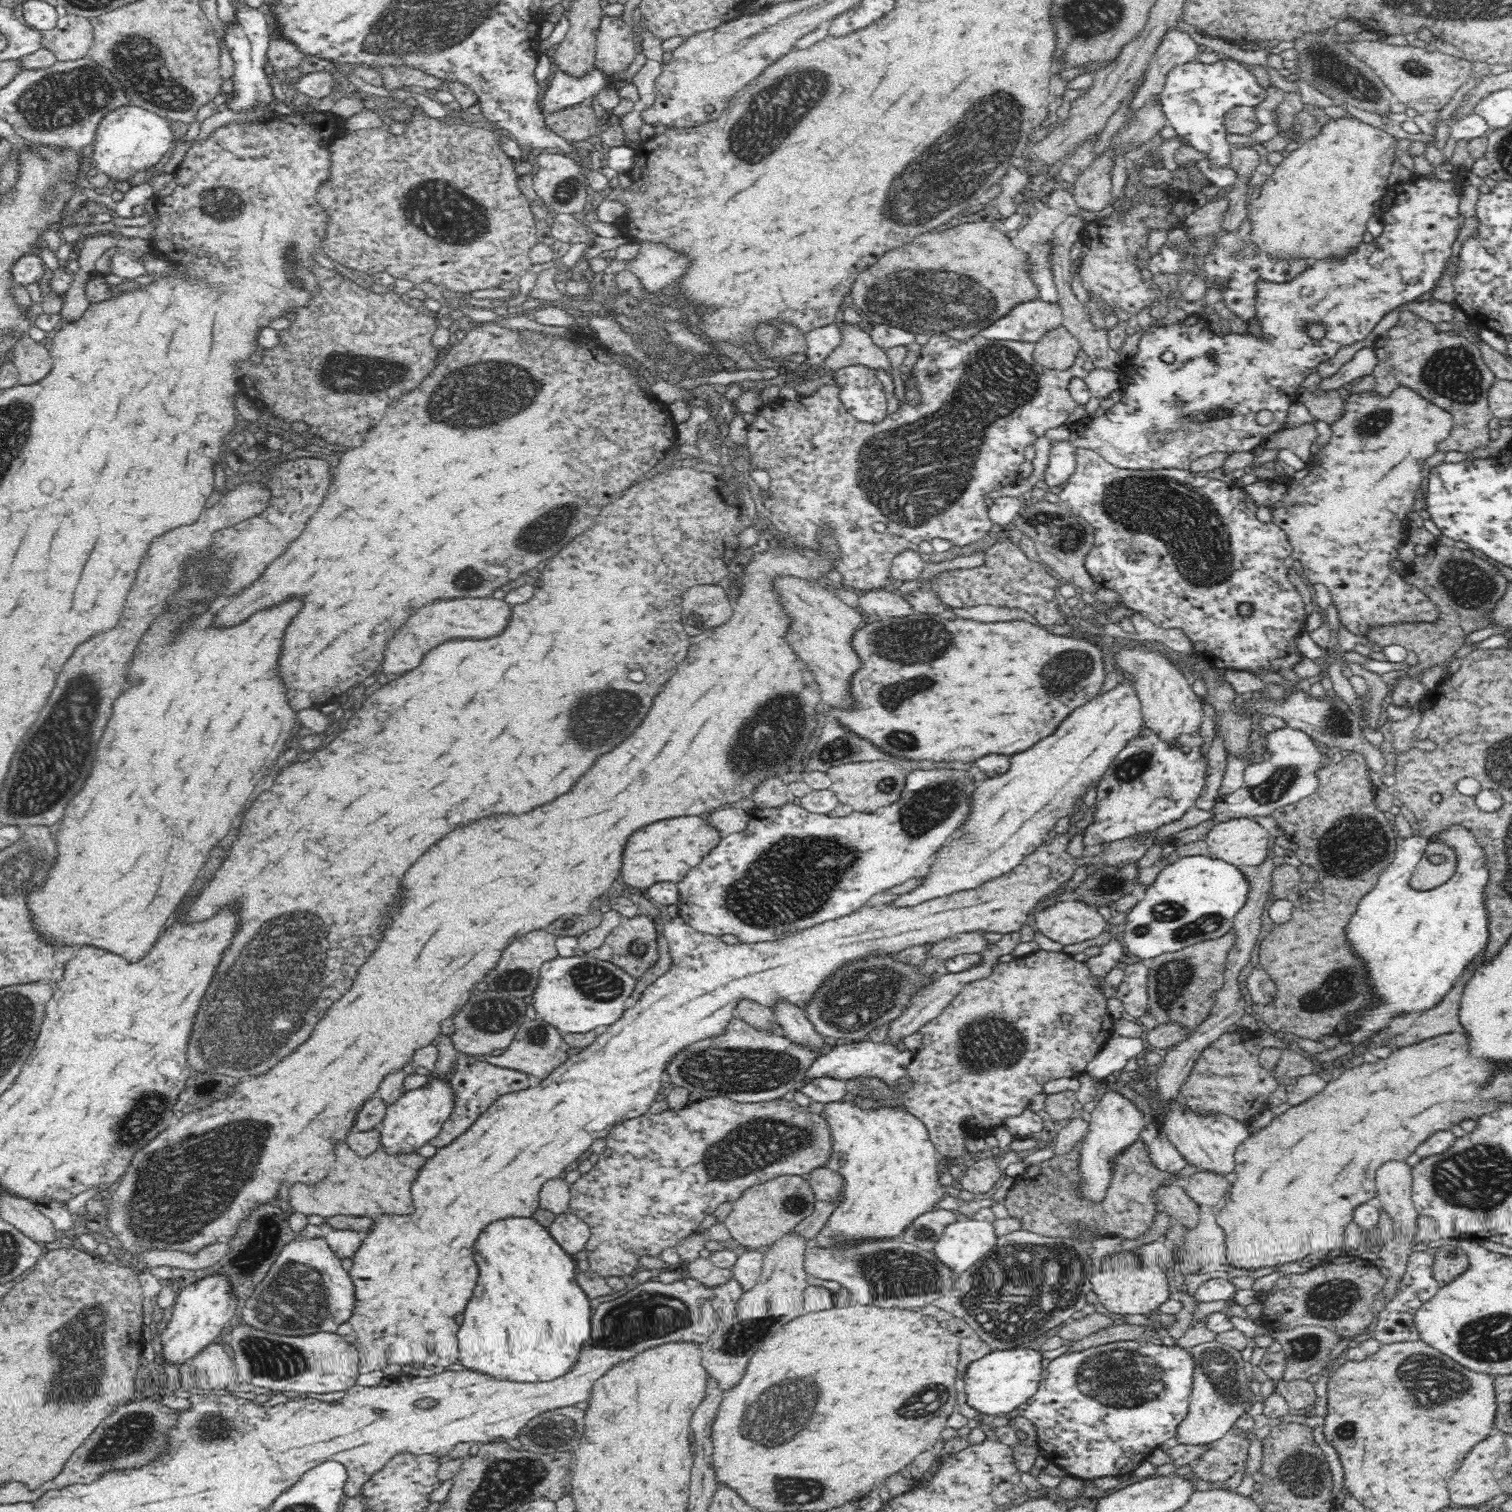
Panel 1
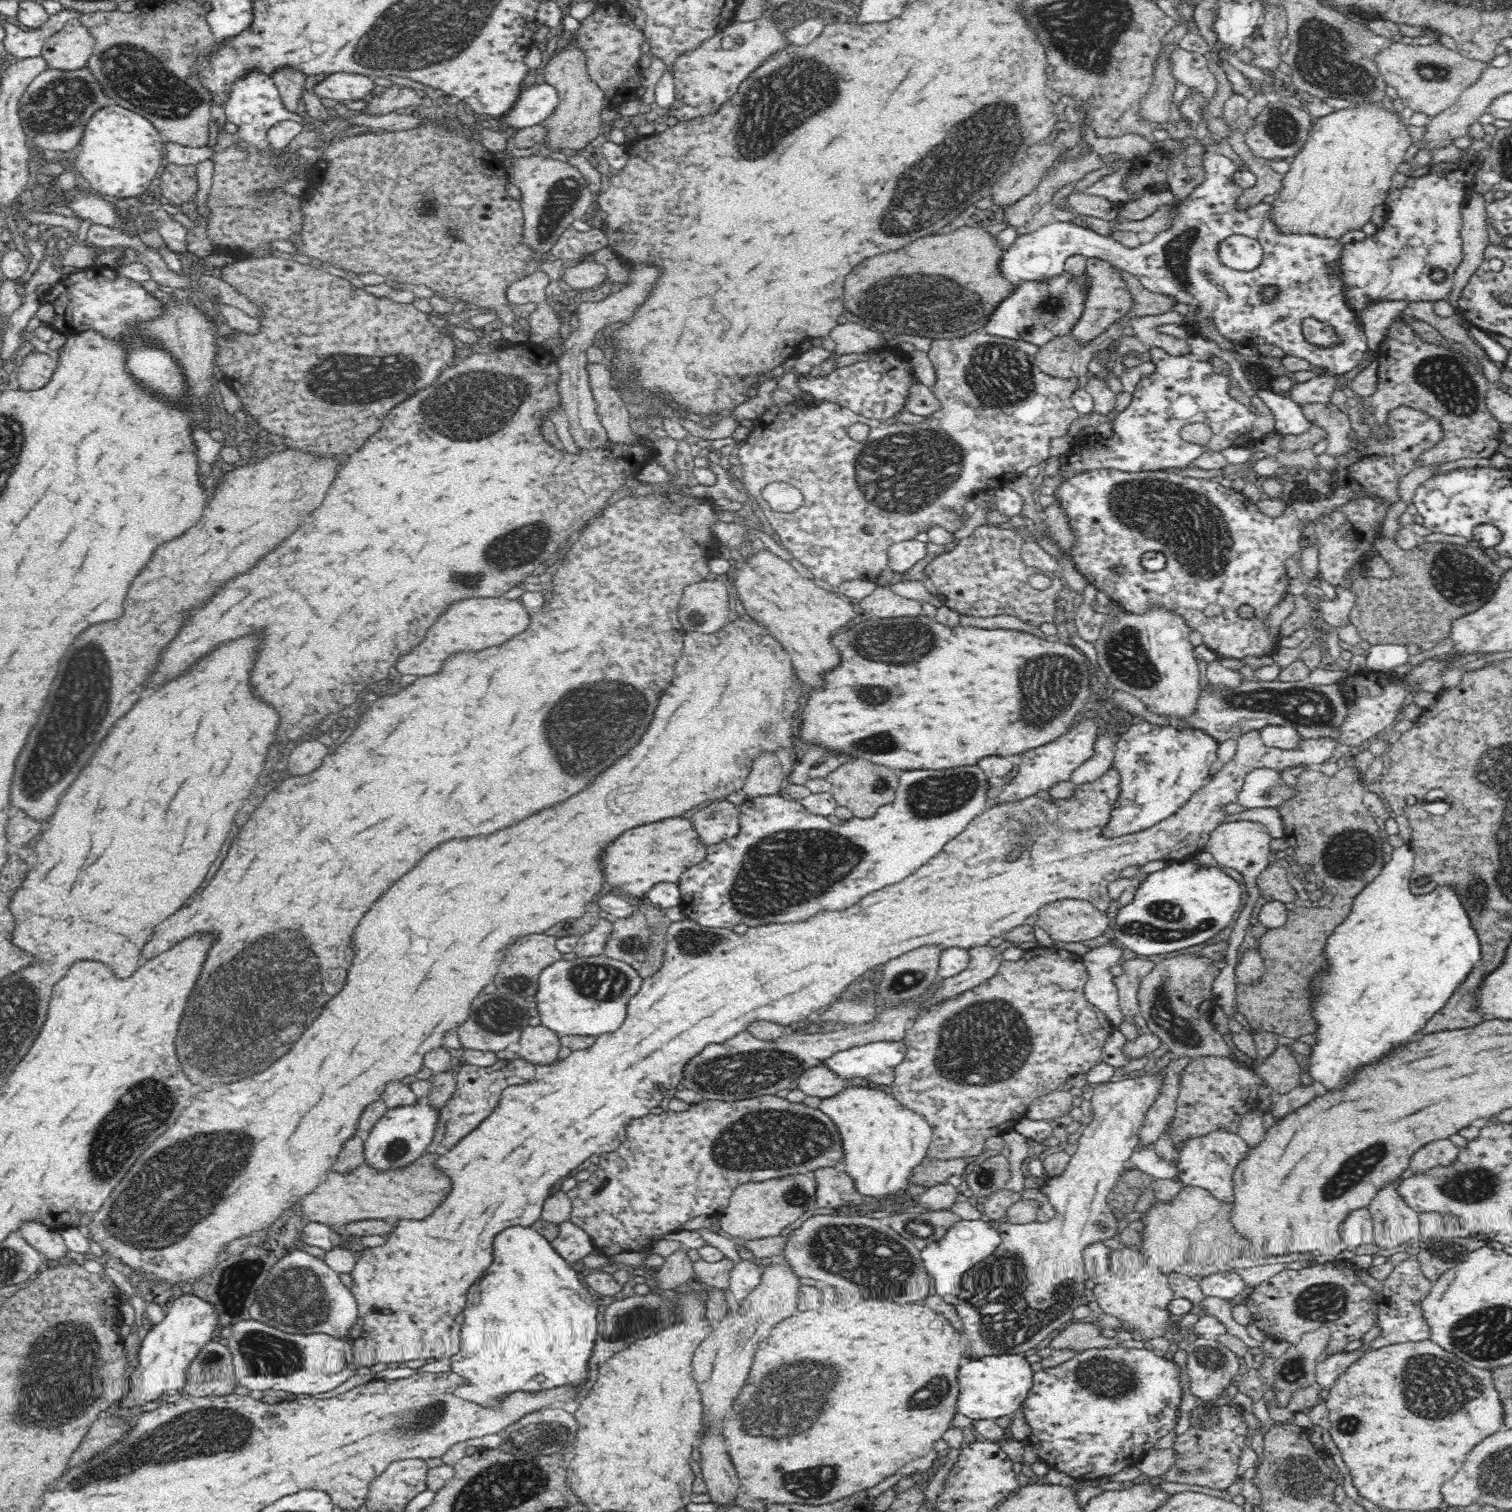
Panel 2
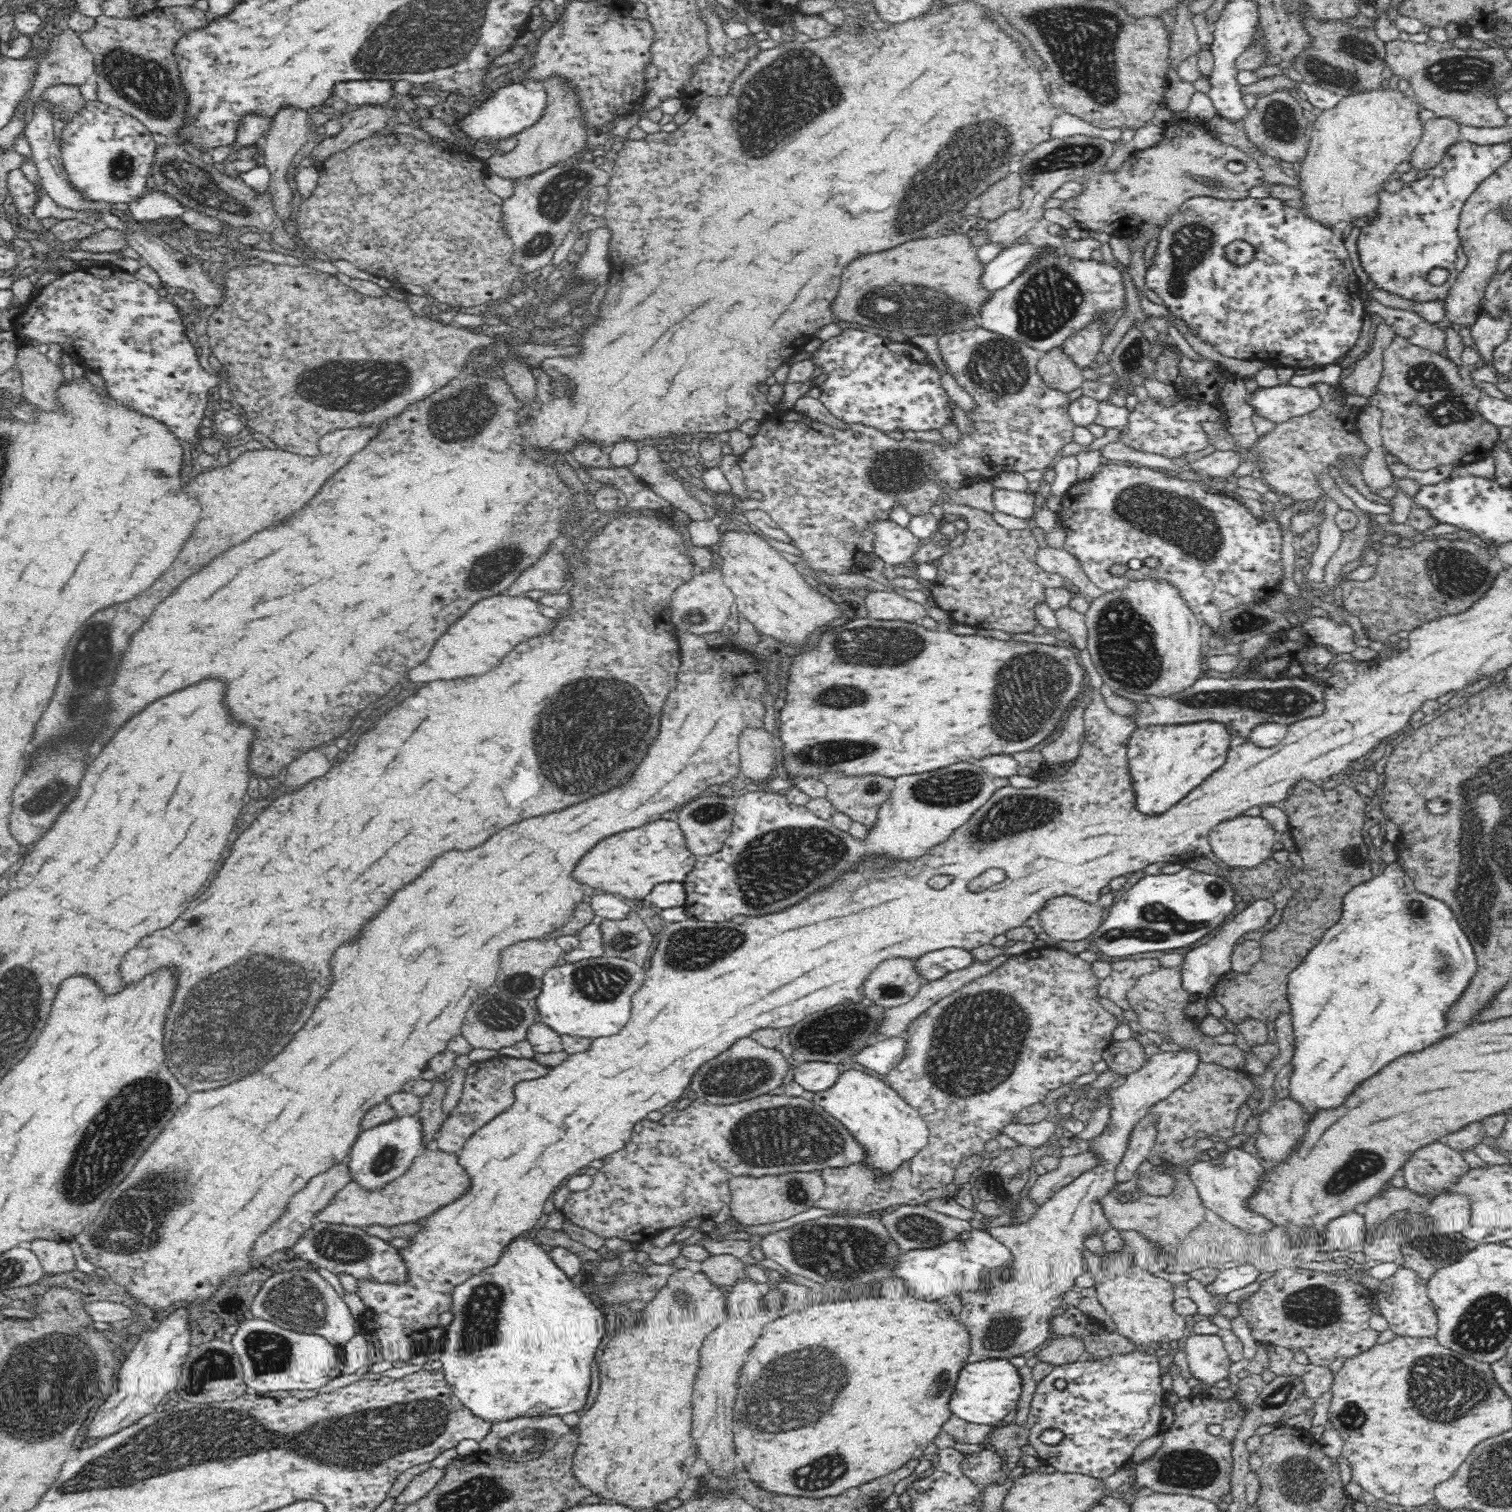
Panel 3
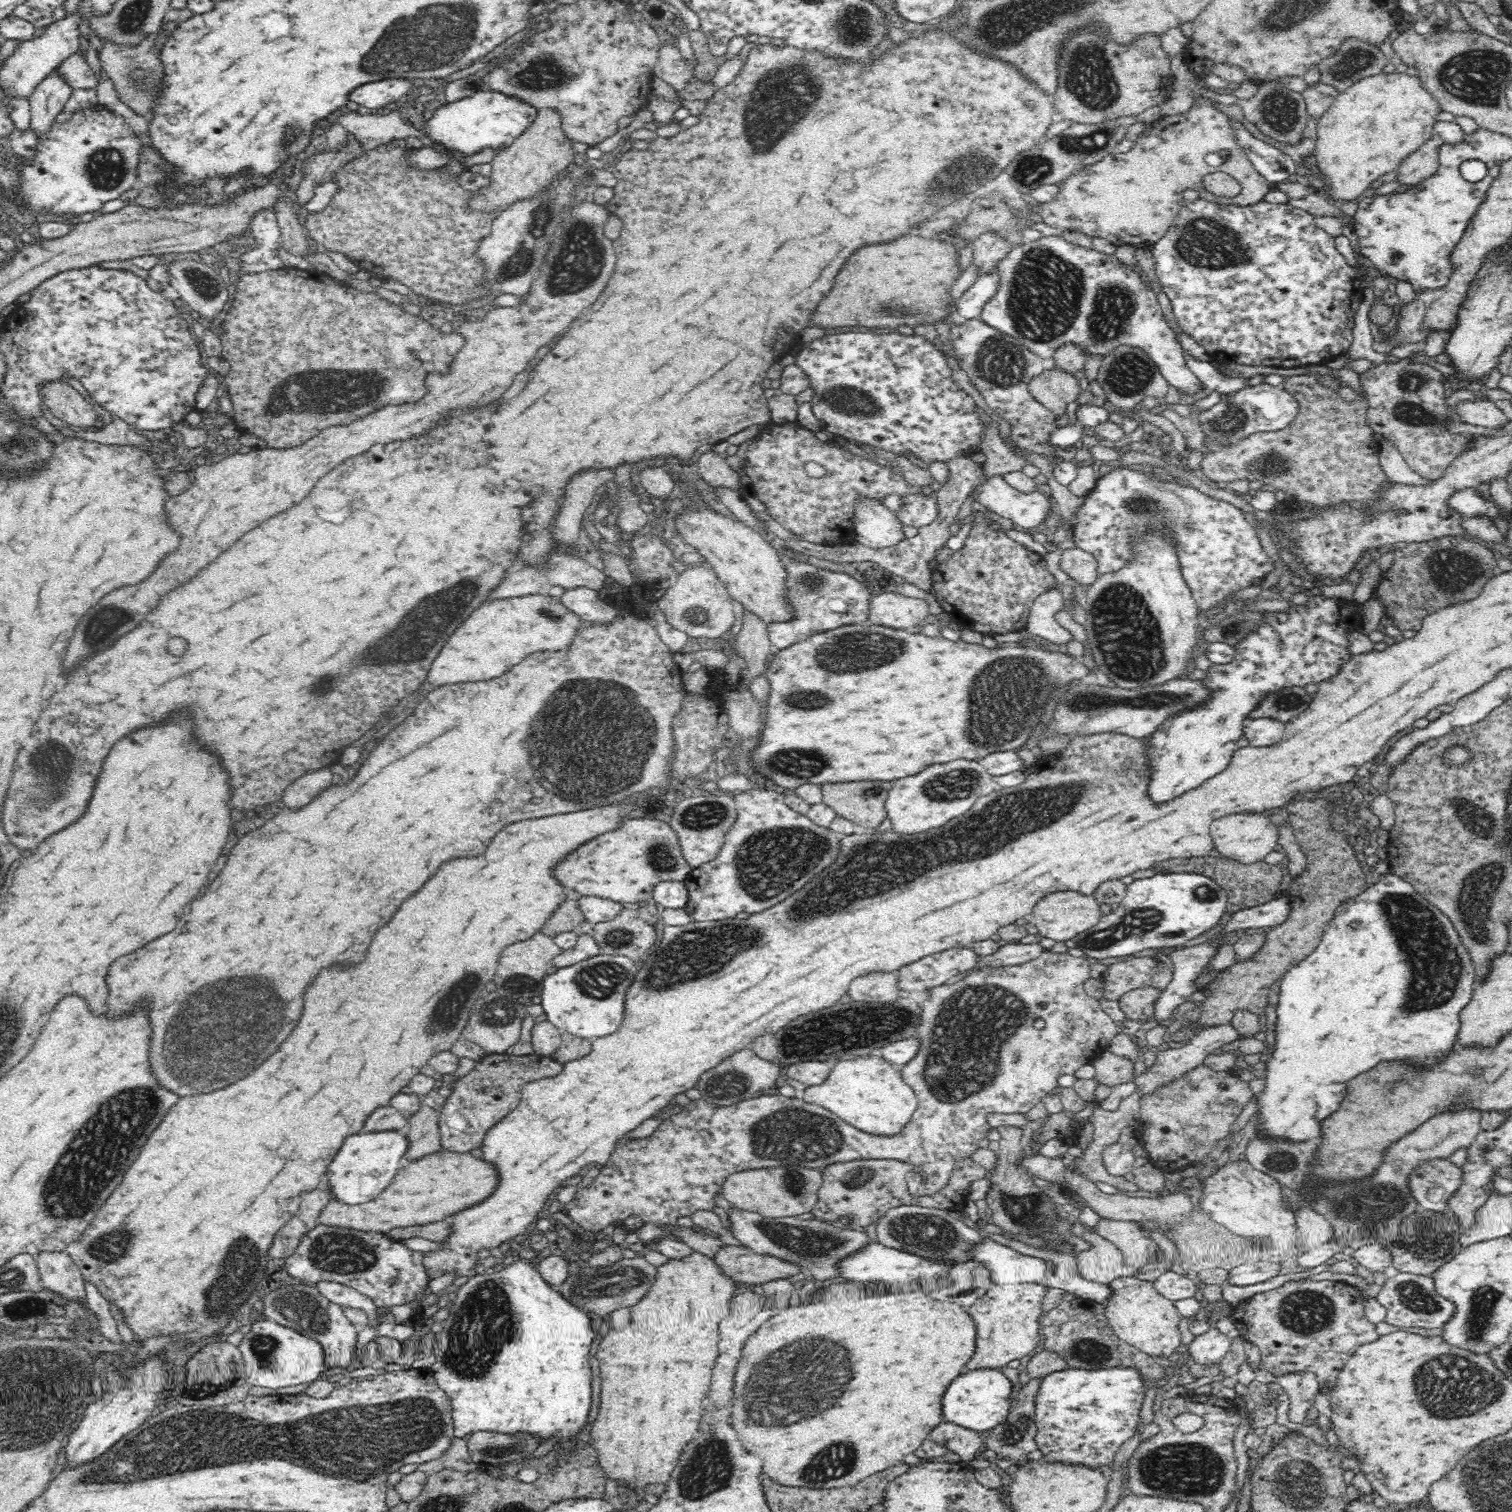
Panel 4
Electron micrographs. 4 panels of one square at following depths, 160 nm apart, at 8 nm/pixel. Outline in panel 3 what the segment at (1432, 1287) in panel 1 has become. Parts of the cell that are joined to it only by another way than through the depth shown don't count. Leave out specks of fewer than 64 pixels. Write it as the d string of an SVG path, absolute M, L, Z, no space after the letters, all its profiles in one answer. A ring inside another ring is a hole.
M1399 1264L1392 1276L1380 1282L1379 1289L1374 1292L1373 1308L1387 1320L1389 1329L1397 1336L1430 1338L1437 1333L1434 1307L1427 1297L1427 1280L1406 1266Z

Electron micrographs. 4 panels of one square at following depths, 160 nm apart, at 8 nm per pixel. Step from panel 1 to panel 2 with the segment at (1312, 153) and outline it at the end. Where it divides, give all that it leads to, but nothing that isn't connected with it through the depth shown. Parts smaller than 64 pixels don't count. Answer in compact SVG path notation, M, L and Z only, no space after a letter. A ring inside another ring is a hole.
M1355 104L1319 118L1309 129L1304 146L1292 157L1290 169L1282 176L1282 188L1275 194L1266 218L1280 234L1314 234L1338 241L1352 230L1362 230L1362 226L1370 223L1374 208L1384 205L1392 176L1398 172L1396 168L1412 145L1406 124L1393 110L1384 109L1380 104Z

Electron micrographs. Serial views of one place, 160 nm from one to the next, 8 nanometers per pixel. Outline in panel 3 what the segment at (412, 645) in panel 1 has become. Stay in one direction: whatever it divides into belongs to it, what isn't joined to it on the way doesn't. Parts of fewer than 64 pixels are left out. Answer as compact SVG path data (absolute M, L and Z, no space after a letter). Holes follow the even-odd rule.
M503 594L478 600L464 616L448 626L424 662L408 670L408 678L412 682L432 682L482 674L490 670L518 642L536 634L548 634L552 630L555 619L544 616L542 609L541 604L528 596Z

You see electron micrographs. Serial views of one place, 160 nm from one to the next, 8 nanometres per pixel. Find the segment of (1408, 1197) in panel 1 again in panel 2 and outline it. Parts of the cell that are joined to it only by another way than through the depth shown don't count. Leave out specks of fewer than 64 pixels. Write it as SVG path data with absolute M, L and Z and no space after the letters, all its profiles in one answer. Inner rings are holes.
M1400 1178L1382 1185L1369 1205L1373 1217L1374 1237L1384 1248L1422 1238L1421 1215L1400 1195Z

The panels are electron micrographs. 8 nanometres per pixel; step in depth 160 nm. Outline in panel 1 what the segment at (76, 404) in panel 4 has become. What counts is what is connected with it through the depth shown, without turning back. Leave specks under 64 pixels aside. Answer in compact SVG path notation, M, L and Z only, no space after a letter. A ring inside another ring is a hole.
M26 337L18 342L10 359L18 370L16 384L25 385L38 382L45 377L52 368L52 357L50 351L40 341Z

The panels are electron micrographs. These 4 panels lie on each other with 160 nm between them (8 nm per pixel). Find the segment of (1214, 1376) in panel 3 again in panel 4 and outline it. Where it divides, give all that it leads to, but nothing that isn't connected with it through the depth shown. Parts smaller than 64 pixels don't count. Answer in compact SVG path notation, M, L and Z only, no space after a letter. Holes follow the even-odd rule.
M1212 1326L1206 1332L1195 1336L1194 1340L1187 1345L1190 1358L1198 1366L1216 1366L1222 1358L1227 1356L1231 1340L1227 1335Z

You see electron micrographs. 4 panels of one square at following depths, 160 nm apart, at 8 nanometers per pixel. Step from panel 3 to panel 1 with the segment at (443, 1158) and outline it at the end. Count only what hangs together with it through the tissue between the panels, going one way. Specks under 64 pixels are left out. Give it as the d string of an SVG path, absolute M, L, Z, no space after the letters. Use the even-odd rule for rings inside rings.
M346 1142L334 1144L336 1160L332 1162L328 1176L316 1184L290 1184L290 1205L296 1213L306 1217L318 1215L362 1216L362 1214L406 1214L410 1212L410 1184L417 1178L427 1158L418 1153L390 1153L384 1146L374 1150L370 1156L352 1154Z

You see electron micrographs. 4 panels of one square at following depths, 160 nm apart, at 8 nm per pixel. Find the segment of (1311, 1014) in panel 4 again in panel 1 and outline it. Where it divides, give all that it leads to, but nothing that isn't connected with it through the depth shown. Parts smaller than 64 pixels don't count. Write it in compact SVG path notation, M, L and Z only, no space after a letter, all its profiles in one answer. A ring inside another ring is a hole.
M1452 823L1446 830L1441 830L1440 834L1433 834L1432 838L1424 838L1413 832L1412 836L1400 839L1399 842L1394 860L1379 876L1374 890L1362 898L1354 914L1354 920L1351 919L1348 926L1350 942L1368 960L1372 972L1370 983L1373 984L1374 991L1378 992L1378 996L1381 996L1378 1007L1363 1011L1362 1018L1358 1016L1358 1019L1349 1021L1353 1024L1353 1031L1342 1036L1341 1041L1354 1046L1364 1042L1377 1043L1377 1040L1371 1040L1370 1036L1378 1032L1384 1035L1396 1016L1423 1012L1438 1004L1461 978L1466 966L1486 950L1490 938L1486 910L1486 886L1490 882L1490 868L1486 862L1488 853L1470 828L1466 828L1462 823ZM1430 842L1442 842L1456 854L1456 872L1441 886L1435 886L1431 890L1416 890L1410 886L1410 880L1414 874L1414 867L1422 860Z

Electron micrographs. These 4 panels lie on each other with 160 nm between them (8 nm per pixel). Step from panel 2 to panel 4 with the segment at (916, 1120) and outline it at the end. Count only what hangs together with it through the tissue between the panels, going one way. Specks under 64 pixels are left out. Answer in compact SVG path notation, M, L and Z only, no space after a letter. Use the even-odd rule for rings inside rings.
M876 1054L832 1064L826 1082L806 1087L802 1099L827 1108L866 1135L890 1139L905 1130L916 1112L918 1101L912 1088L901 1079L899 1068Z

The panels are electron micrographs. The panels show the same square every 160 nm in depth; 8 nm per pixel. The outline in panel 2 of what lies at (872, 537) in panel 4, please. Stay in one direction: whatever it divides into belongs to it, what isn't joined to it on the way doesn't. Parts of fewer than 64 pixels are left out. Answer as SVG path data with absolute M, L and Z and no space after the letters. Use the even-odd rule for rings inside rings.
M906 540L889 548L889 567L899 575L908 575L914 564L918 564L927 555L926 543L918 540Z

